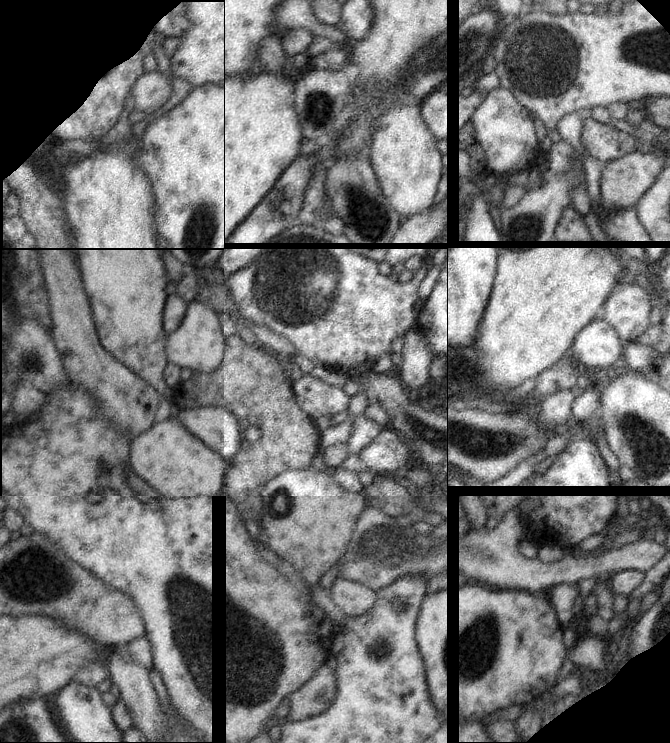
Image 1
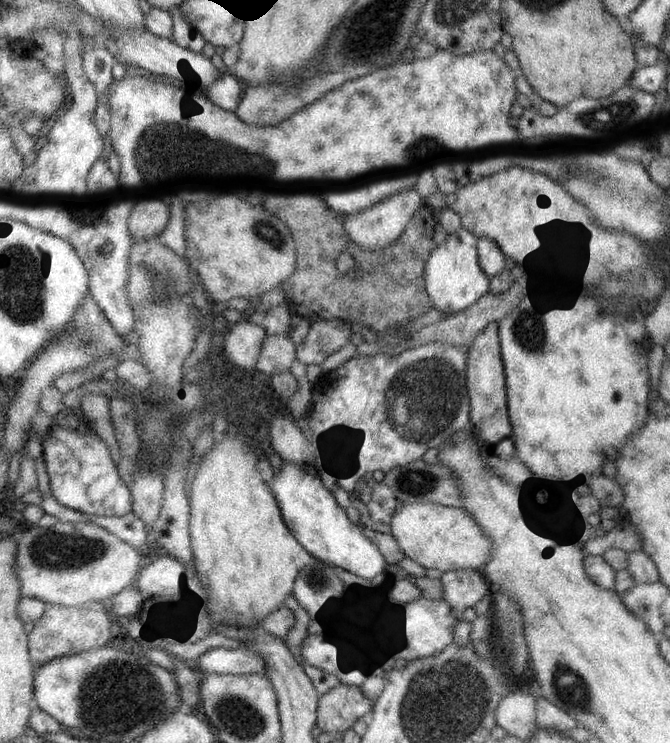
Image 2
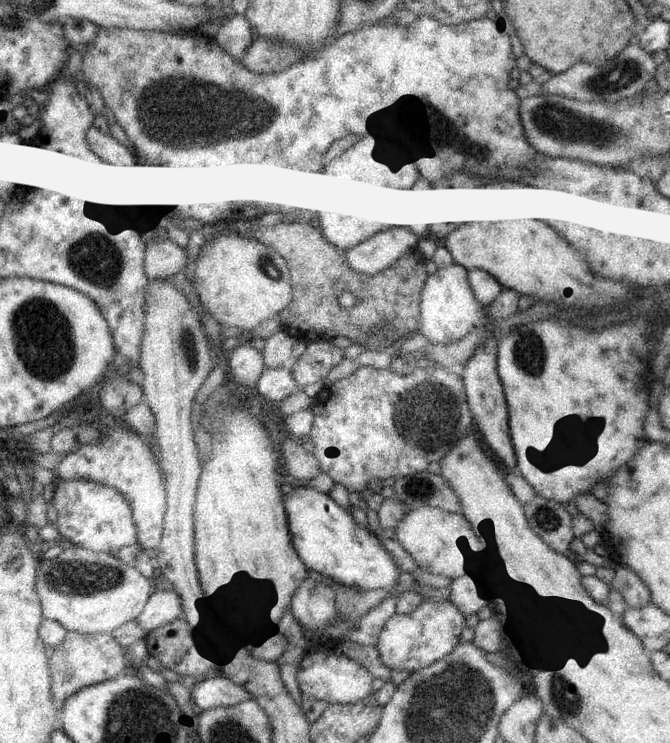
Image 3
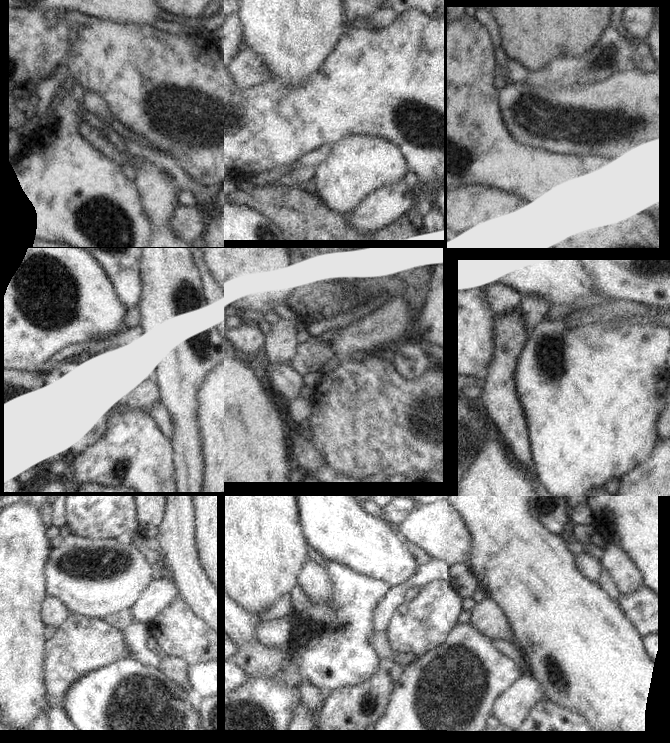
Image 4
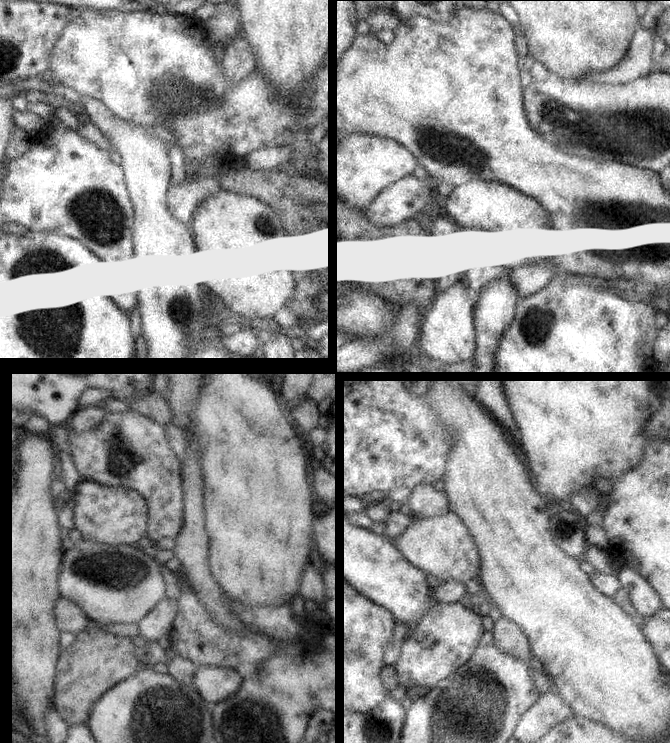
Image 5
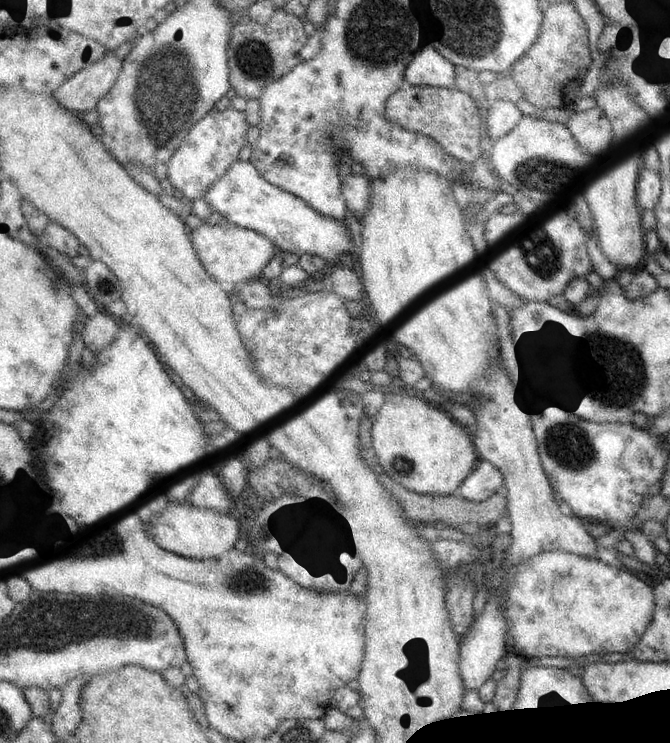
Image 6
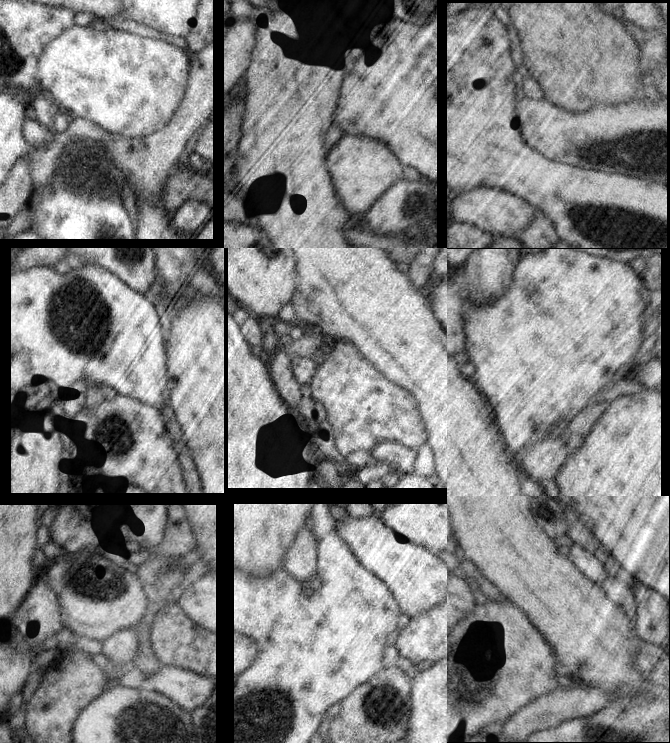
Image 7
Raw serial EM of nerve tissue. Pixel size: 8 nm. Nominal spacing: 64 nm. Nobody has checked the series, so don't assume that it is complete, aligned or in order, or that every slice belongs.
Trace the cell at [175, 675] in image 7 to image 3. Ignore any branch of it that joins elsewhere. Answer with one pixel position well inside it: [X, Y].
[217, 692]

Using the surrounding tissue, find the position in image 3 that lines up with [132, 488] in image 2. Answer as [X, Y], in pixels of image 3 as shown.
[137, 518]

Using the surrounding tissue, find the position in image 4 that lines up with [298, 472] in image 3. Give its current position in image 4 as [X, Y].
[298, 456]

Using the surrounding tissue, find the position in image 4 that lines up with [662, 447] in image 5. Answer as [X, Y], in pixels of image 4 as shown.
[667, 441]

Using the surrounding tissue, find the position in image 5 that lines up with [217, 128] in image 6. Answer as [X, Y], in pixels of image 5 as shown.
[429, 670]

